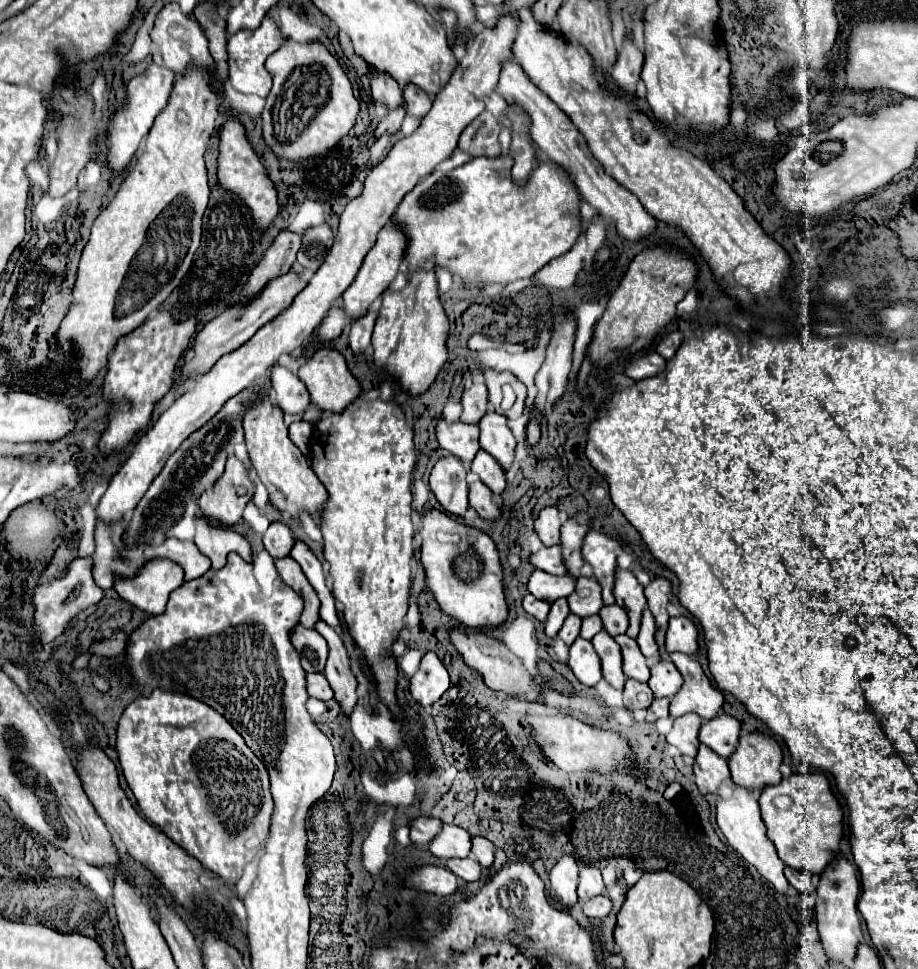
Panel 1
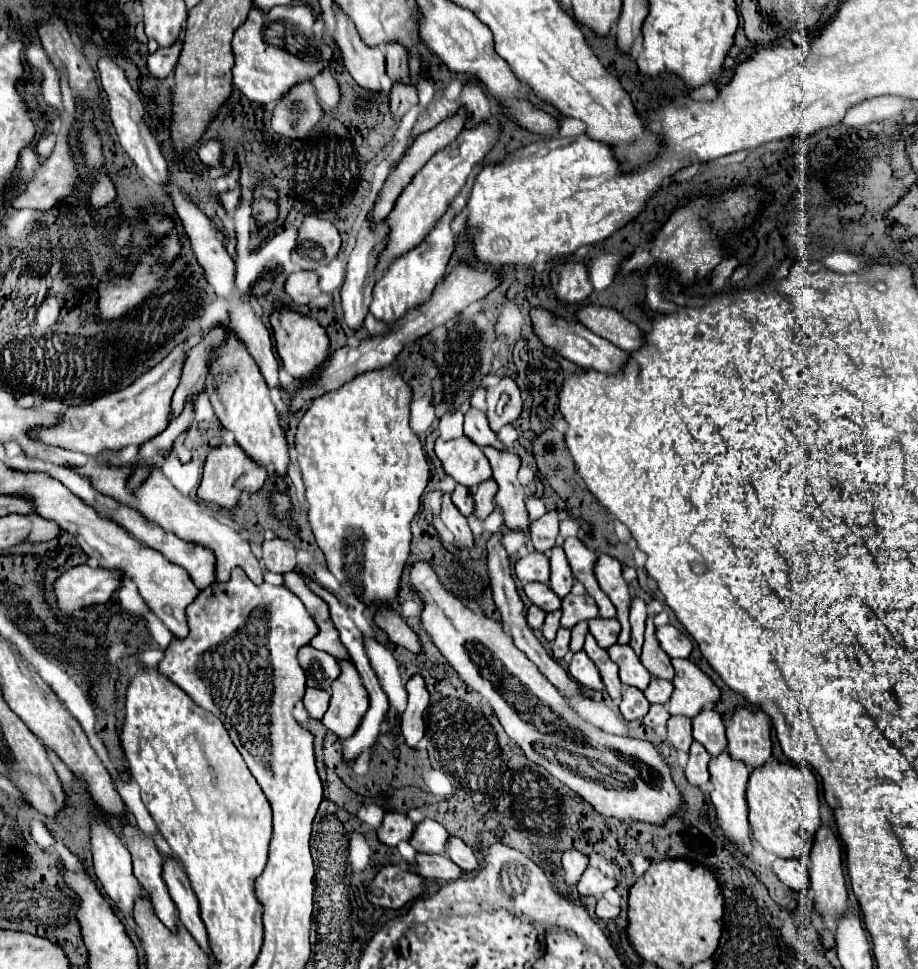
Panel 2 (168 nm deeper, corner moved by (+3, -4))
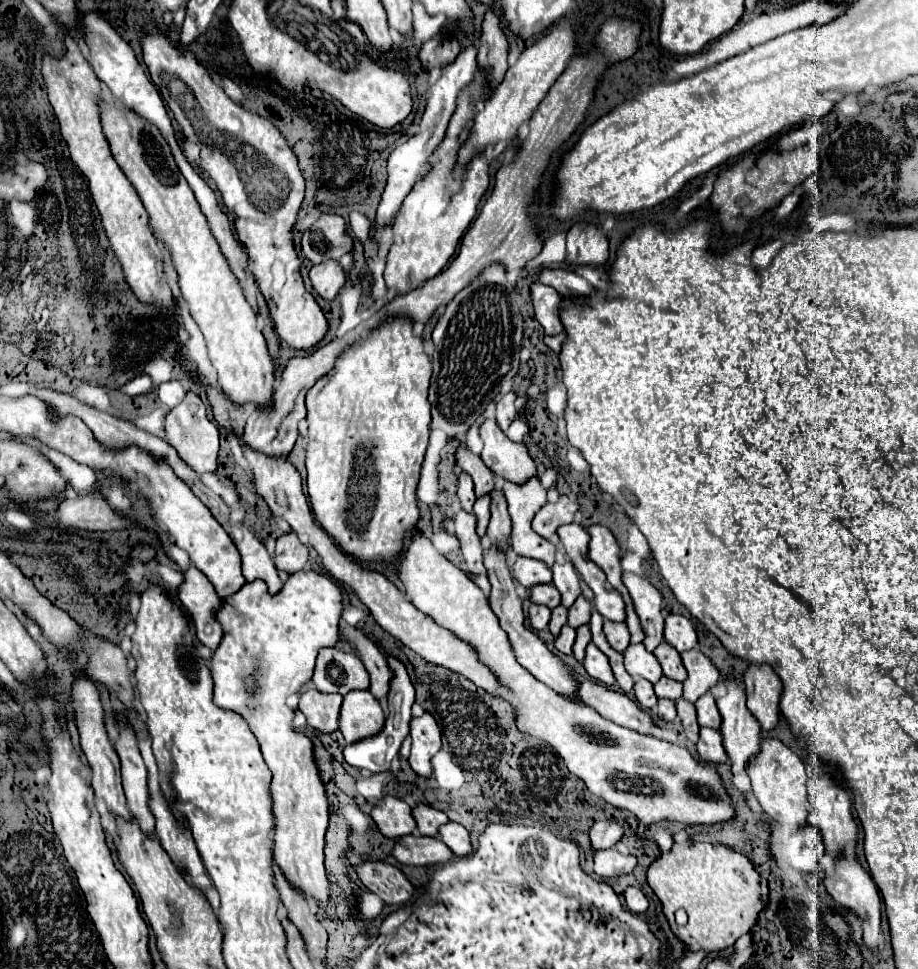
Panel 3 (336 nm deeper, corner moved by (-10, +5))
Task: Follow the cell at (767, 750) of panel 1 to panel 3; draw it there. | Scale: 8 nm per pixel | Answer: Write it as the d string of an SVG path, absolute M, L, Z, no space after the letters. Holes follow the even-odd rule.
M748 665L744 673L748 709L762 729L774 729L778 723L778 703L782 681L768 665Z

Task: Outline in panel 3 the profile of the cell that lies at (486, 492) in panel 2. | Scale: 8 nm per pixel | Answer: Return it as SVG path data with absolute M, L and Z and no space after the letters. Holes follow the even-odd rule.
M488 495L476 499L476 503L474 503L474 515L476 515L476 531L478 531L480 537L484 537L488 521L490 521L490 497Z

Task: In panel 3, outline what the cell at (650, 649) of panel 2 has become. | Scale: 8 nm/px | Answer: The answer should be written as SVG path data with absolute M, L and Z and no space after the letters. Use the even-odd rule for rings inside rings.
M660 643L658 649L654 649L654 657L662 665L662 671L664 671L666 677L680 681L680 683L686 679L686 669L680 661L680 653L674 651L668 643Z

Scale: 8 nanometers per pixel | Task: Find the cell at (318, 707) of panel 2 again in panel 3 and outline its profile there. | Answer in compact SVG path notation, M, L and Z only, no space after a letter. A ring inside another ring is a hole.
M316 689L300 695L300 711L306 715L308 725L320 733L338 731L338 713L342 707L342 695L324 695Z

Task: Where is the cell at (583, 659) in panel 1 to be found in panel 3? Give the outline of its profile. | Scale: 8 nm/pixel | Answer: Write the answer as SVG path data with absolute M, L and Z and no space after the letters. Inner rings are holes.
M592 643L588 645L582 665L584 665L586 673L592 679L596 679L598 683L602 683L602 685L614 685L616 683L614 681L614 673L612 673L612 669L608 665L608 657L602 655L602 651L596 645L592 645Z

